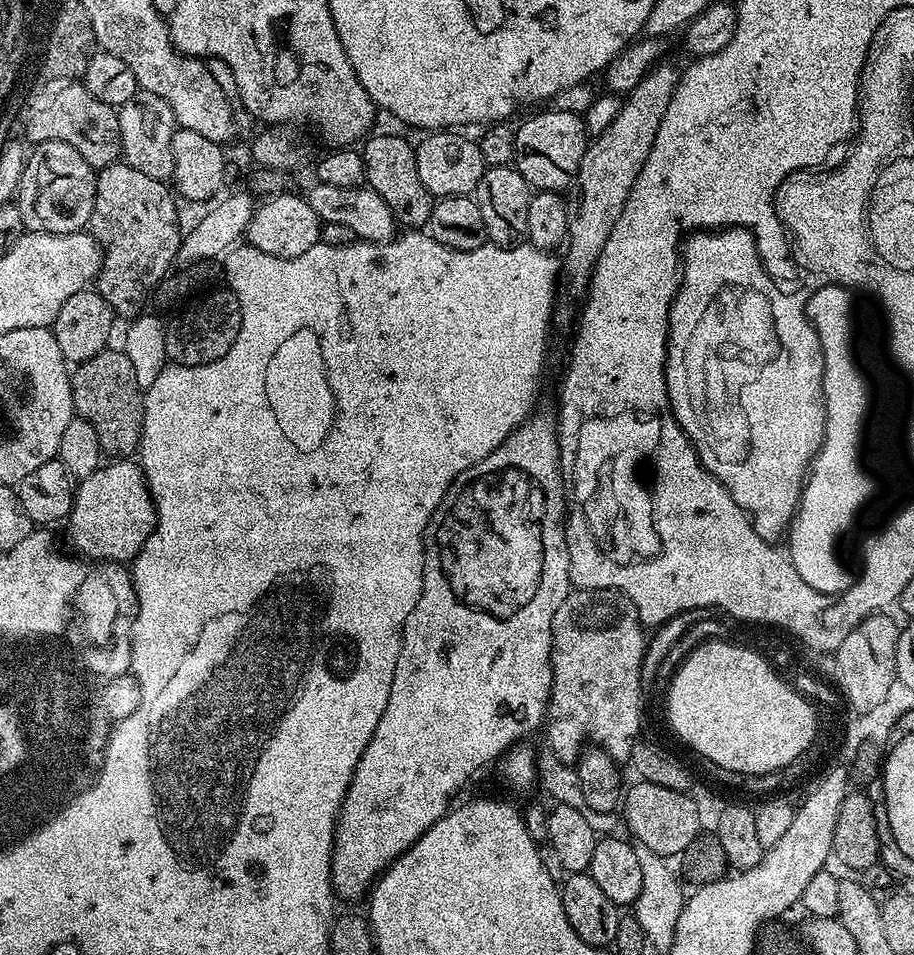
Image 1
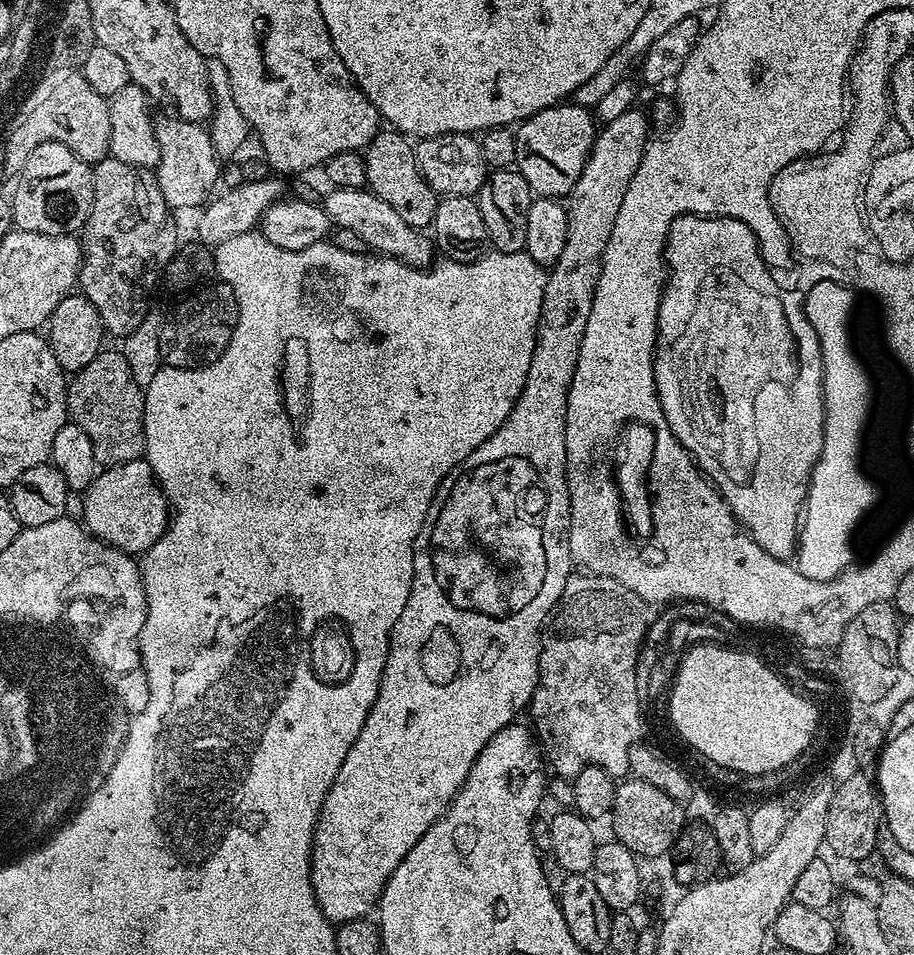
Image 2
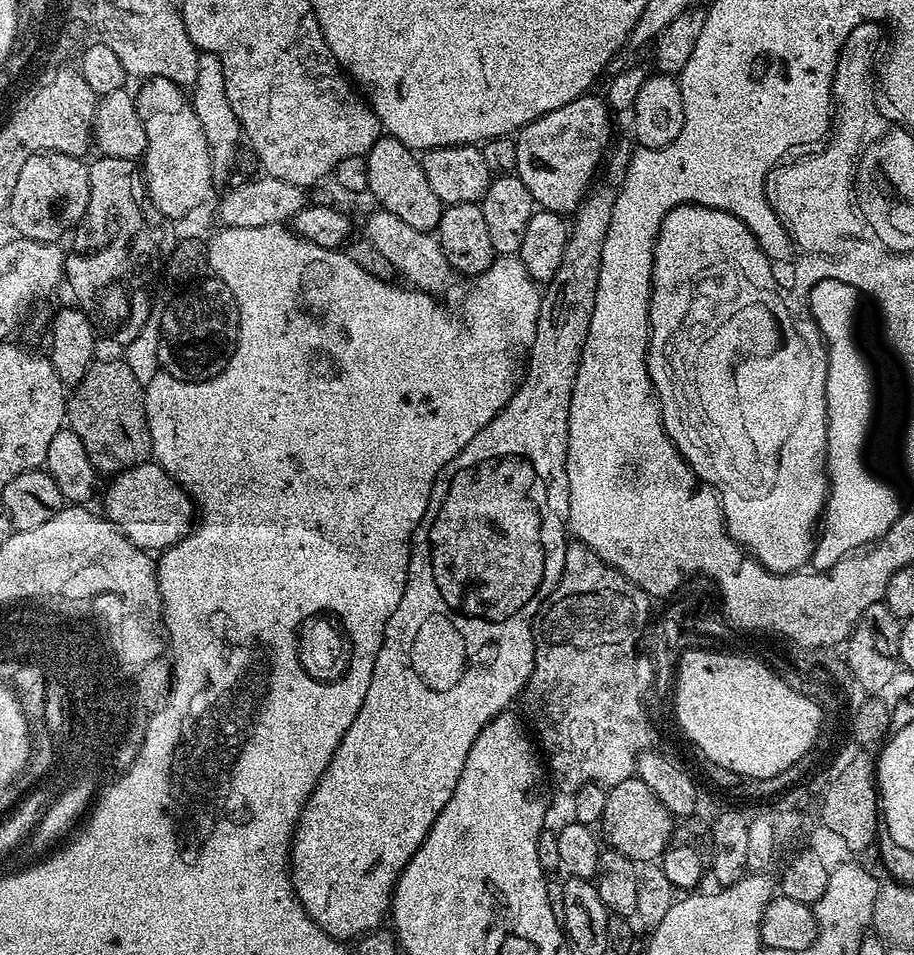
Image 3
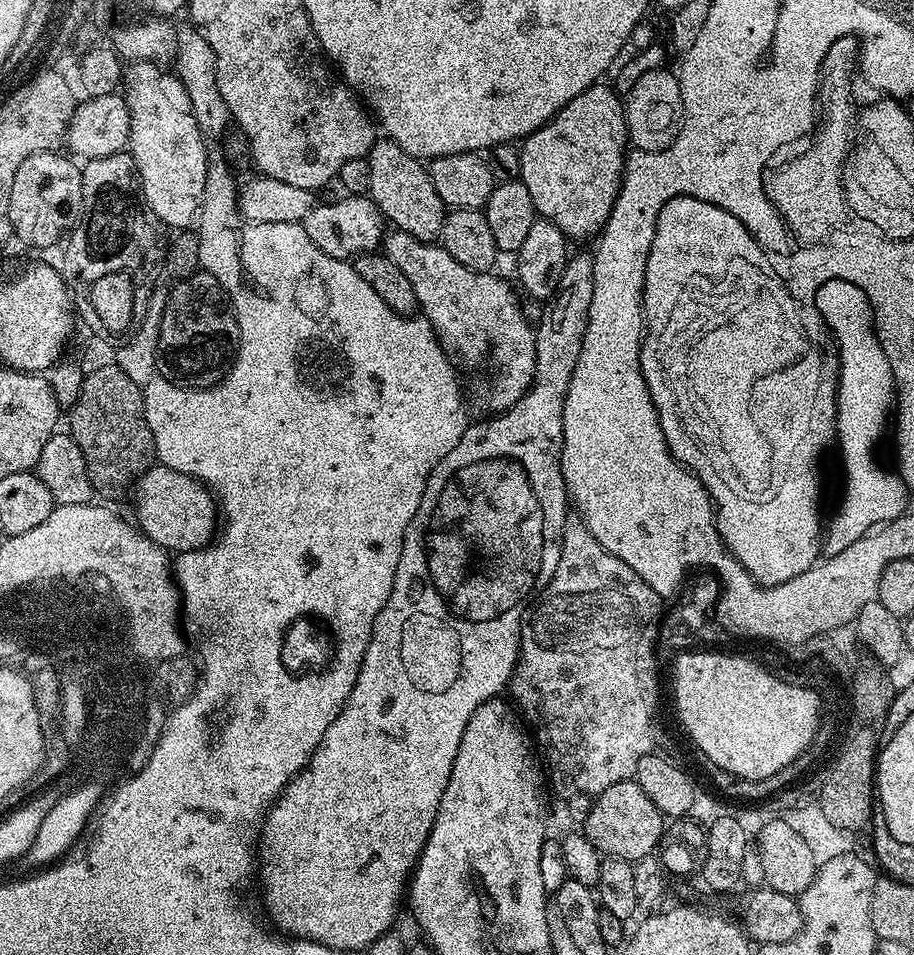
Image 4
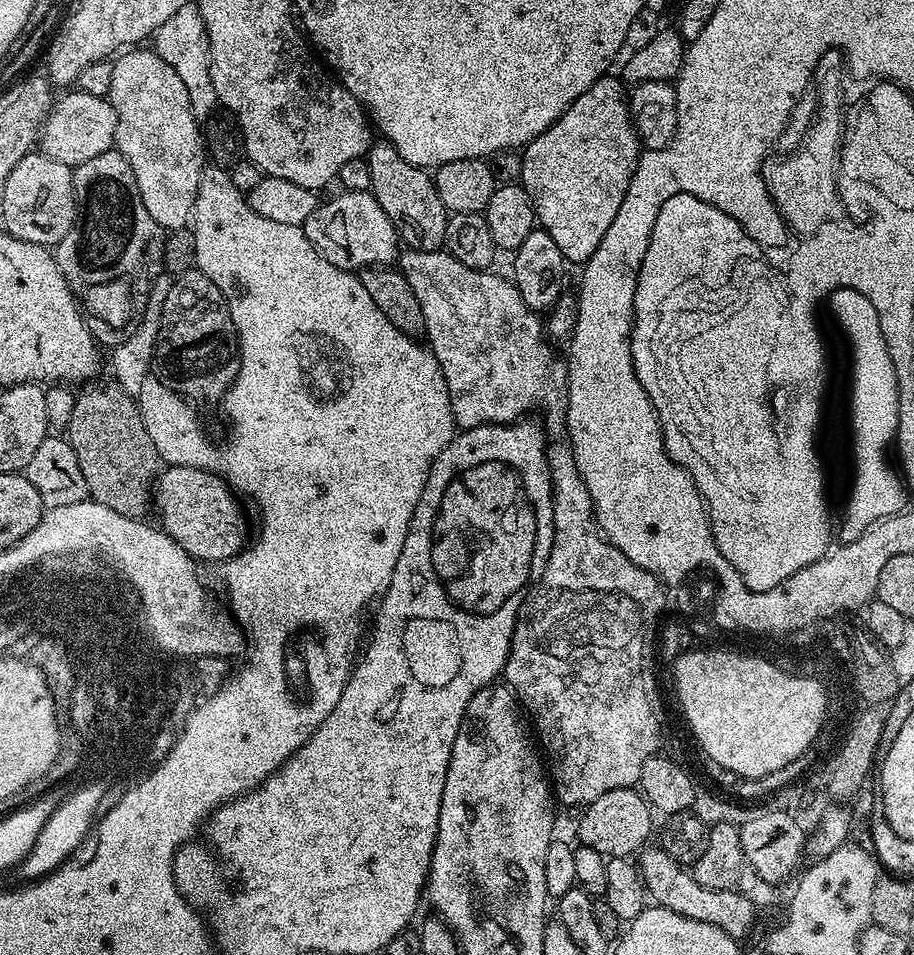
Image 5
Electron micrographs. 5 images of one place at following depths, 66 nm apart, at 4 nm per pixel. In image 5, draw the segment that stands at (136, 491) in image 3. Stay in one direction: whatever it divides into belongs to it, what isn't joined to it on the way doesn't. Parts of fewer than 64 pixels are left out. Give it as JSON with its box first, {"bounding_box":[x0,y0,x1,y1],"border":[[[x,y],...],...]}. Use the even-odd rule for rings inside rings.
{"bounding_box":[154,466,250,562],"border":[[[190,466],[165,467],[154,485],[154,512],[156,508],[160,515],[159,527],[197,562],[223,562],[245,548],[250,528],[248,532],[236,499],[237,493],[223,475]]]}

